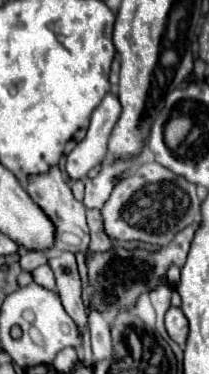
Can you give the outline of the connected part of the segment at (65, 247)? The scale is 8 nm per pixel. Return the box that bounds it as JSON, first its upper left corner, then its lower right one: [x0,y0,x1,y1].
[25,165,89,257]

